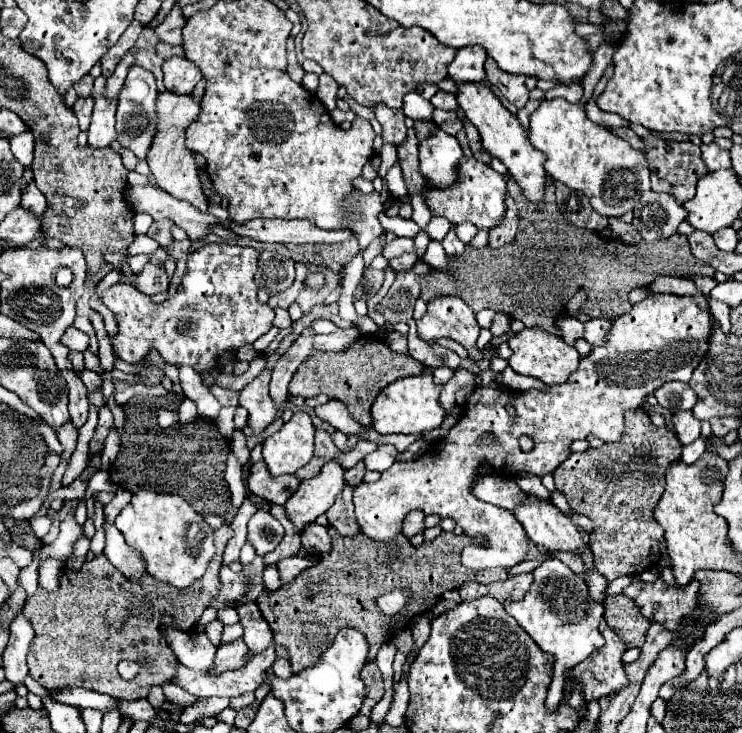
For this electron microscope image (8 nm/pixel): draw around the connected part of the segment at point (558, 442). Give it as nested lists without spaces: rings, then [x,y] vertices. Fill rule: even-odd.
[[[650,294],[642,302],[634,304],[630,312],[618,316],[612,320],[612,328],[606,334],[606,342],[602,346],[594,346],[588,356],[580,360],[578,370],[564,382],[548,386],[546,390],[530,388],[524,392],[512,392],[504,386],[488,388],[478,386],[470,394],[470,398],[464,404],[464,414],[456,422],[456,426],[448,432],[446,438],[432,442],[428,450],[410,462],[396,462],[392,468],[388,468],[378,482],[362,482],[354,490],[354,508],[356,508],[356,522],[360,526],[360,532],[366,534],[370,540],[384,544],[386,556],[390,562],[398,560],[400,552],[394,550],[394,538],[402,532],[402,520],[410,510],[422,510],[424,514],[440,514],[442,518],[452,518],[466,536],[486,538],[488,546],[472,544],[462,550],[462,564],[472,570],[484,570],[484,568],[512,568],[518,562],[526,560],[528,552],[528,540],[524,528],[518,524],[516,516],[504,508],[494,508],[488,502],[482,502],[474,496],[472,486],[480,478],[480,468],[494,468],[504,476],[518,476],[522,472],[528,474],[546,474],[554,472],[568,456],[570,456],[570,444],[574,440],[584,440],[586,436],[594,434],[602,442],[620,442],[624,434],[624,412],[626,410],[640,410],[646,402],[648,394],[654,394],[660,384],[670,380],[682,380],[688,382],[696,364],[704,358],[706,346],[708,346],[708,328],[710,318],[706,312],[700,312],[696,300],[682,298],[682,296],[666,296],[666,294]],[[506,404],[512,404],[516,410],[516,420],[512,420],[506,412]],[[482,432],[492,432],[496,438],[500,438],[500,444],[478,444],[478,438]],[[520,434],[526,434],[534,440],[534,448],[530,452],[520,450],[518,438]]]

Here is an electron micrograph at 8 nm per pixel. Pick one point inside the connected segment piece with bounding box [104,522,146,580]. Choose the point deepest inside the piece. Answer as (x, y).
(126, 559)

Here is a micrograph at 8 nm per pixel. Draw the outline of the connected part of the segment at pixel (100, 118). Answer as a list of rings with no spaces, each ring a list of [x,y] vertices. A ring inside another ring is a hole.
[[[98,76],[94,80],[94,88],[92,88],[92,96],[96,98],[94,104],[94,112],[92,112],[92,122],[90,122],[90,130],[88,130],[88,146],[92,148],[108,148],[112,142],[118,140],[116,136],[116,100],[108,100],[106,96],[102,96],[102,88],[106,84],[104,76]]]

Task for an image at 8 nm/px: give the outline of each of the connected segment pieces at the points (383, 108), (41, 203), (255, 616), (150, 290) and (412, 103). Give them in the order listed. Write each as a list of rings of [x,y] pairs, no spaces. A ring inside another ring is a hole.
[[[376,104],[374,108],[374,114],[378,118],[378,122],[382,124],[382,140],[386,144],[394,144],[394,146],[400,146],[402,142],[406,142],[406,116],[402,110],[392,110],[388,108],[386,104]]]
[[[28,182],[24,192],[22,192],[22,206],[24,208],[32,208],[32,212],[36,212],[38,216],[42,216],[44,208],[46,208],[46,198],[44,194],[36,188],[36,182]]]
[[[248,602],[236,608],[240,622],[244,626],[244,642],[252,654],[264,652],[272,644],[272,630],[264,620],[256,602]]]
[[[146,264],[144,270],[136,276],[136,286],[138,286],[138,290],[142,290],[144,294],[150,294],[150,296],[168,292],[168,276],[166,276],[164,268]]]
[[[410,92],[408,94],[408,116],[412,120],[418,120],[418,118],[430,120],[432,118],[432,112],[434,112],[432,104],[428,100],[424,100],[418,92]]]

